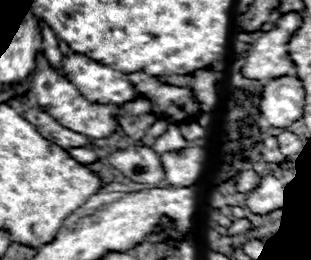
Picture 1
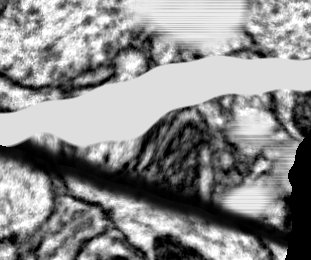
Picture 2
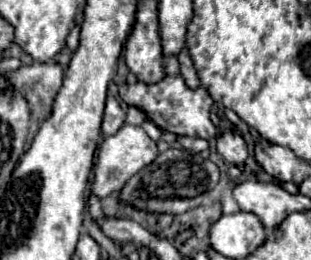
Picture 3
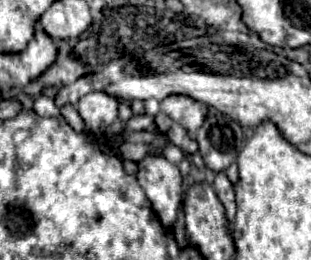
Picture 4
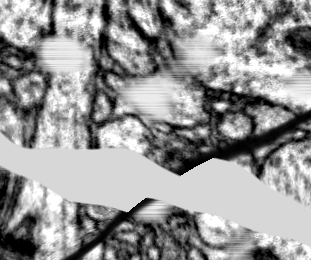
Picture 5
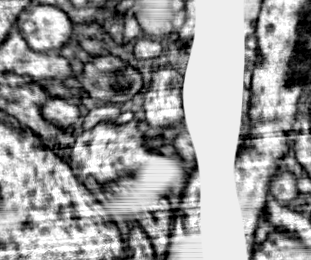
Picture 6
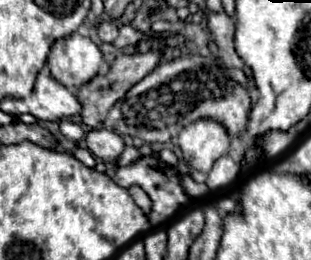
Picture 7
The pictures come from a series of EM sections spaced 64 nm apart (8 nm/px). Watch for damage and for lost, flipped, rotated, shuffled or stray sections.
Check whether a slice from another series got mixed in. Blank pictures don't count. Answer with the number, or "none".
none

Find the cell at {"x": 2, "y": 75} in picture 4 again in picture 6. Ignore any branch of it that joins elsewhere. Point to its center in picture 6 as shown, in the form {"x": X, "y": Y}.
{"x": 17, "y": 56}

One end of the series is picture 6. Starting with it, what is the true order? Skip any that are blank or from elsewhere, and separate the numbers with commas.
6, 5, 3, 2, 7, 1, 4

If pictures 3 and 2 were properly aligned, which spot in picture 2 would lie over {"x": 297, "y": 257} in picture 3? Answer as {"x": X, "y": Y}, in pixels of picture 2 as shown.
{"x": 289, "y": 34}

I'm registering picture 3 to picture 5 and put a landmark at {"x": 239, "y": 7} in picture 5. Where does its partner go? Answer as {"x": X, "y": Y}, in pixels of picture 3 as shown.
{"x": 261, "y": 8}

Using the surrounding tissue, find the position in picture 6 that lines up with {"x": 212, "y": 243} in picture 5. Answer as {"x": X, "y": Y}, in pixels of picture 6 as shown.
{"x": 52, "y": 8}

